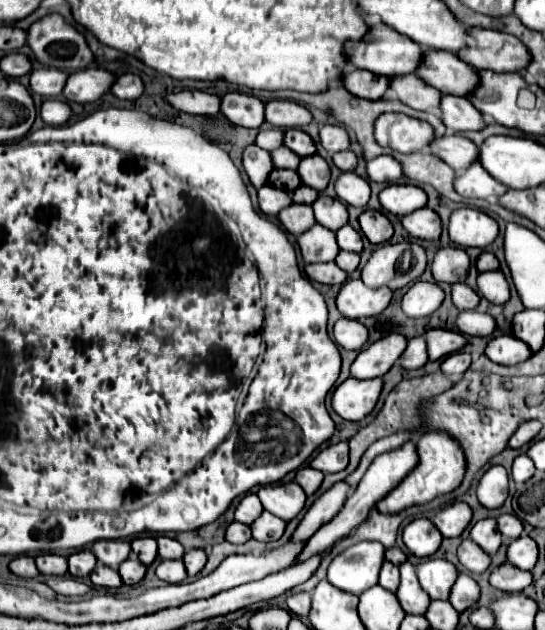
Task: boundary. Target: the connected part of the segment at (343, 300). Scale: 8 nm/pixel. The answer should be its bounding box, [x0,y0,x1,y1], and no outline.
[337,279,393,319]

